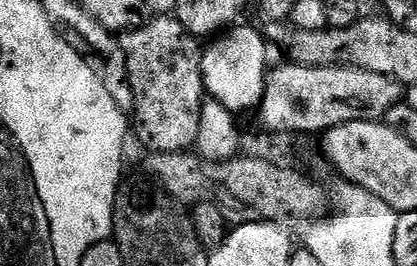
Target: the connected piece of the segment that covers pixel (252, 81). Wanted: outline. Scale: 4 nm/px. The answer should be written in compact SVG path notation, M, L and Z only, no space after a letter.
M232 27L224 31L211 44L202 49L203 54L203 87L210 99L221 102L230 112L242 114L258 109L263 101L263 87L267 84L269 63L267 64L268 41L262 31L253 28Z

